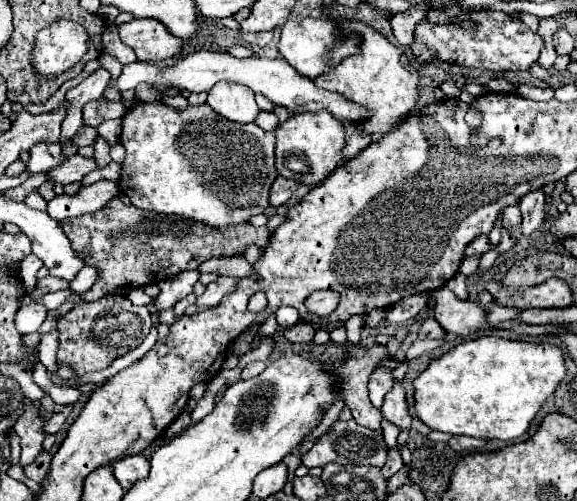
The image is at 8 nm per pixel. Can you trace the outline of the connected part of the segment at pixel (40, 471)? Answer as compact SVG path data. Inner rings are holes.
M41 451L41 455L35 459L35 463L27 465L23 471L25 471L25 475L29 479L33 479L39 485L43 485L43 481L47 479L47 473L49 473L49 465L51 465L51 455L45 453L45 451Z

